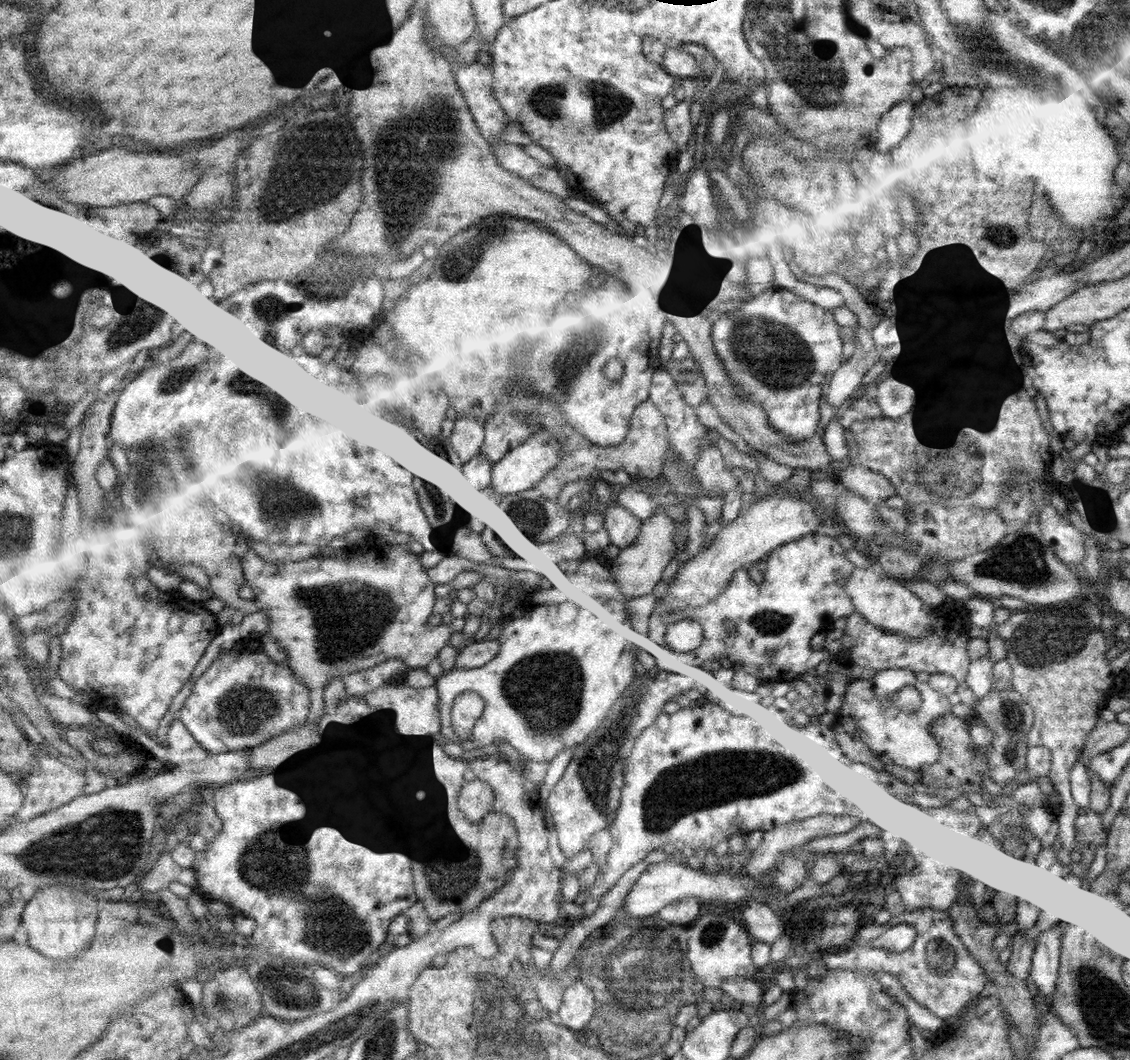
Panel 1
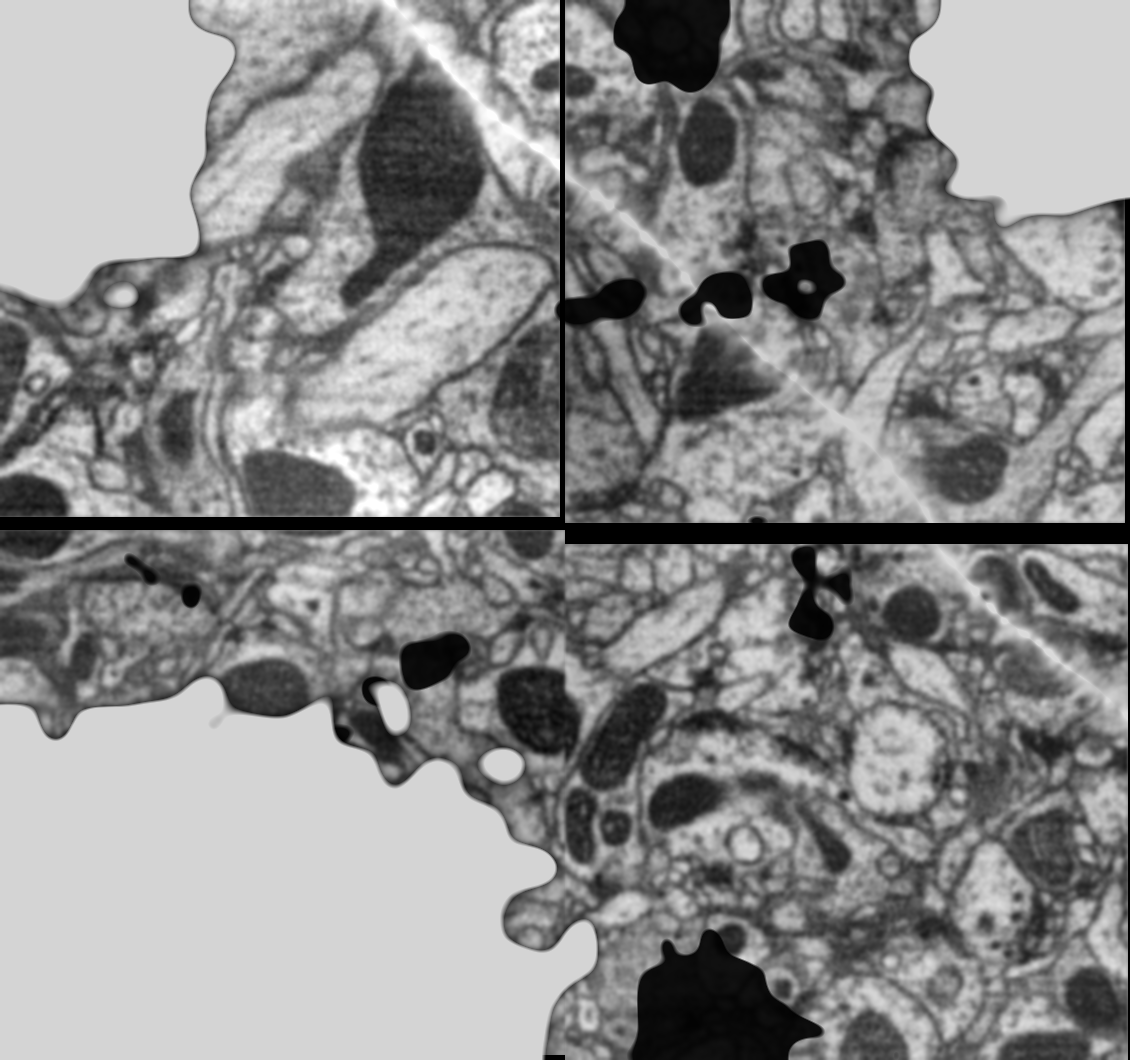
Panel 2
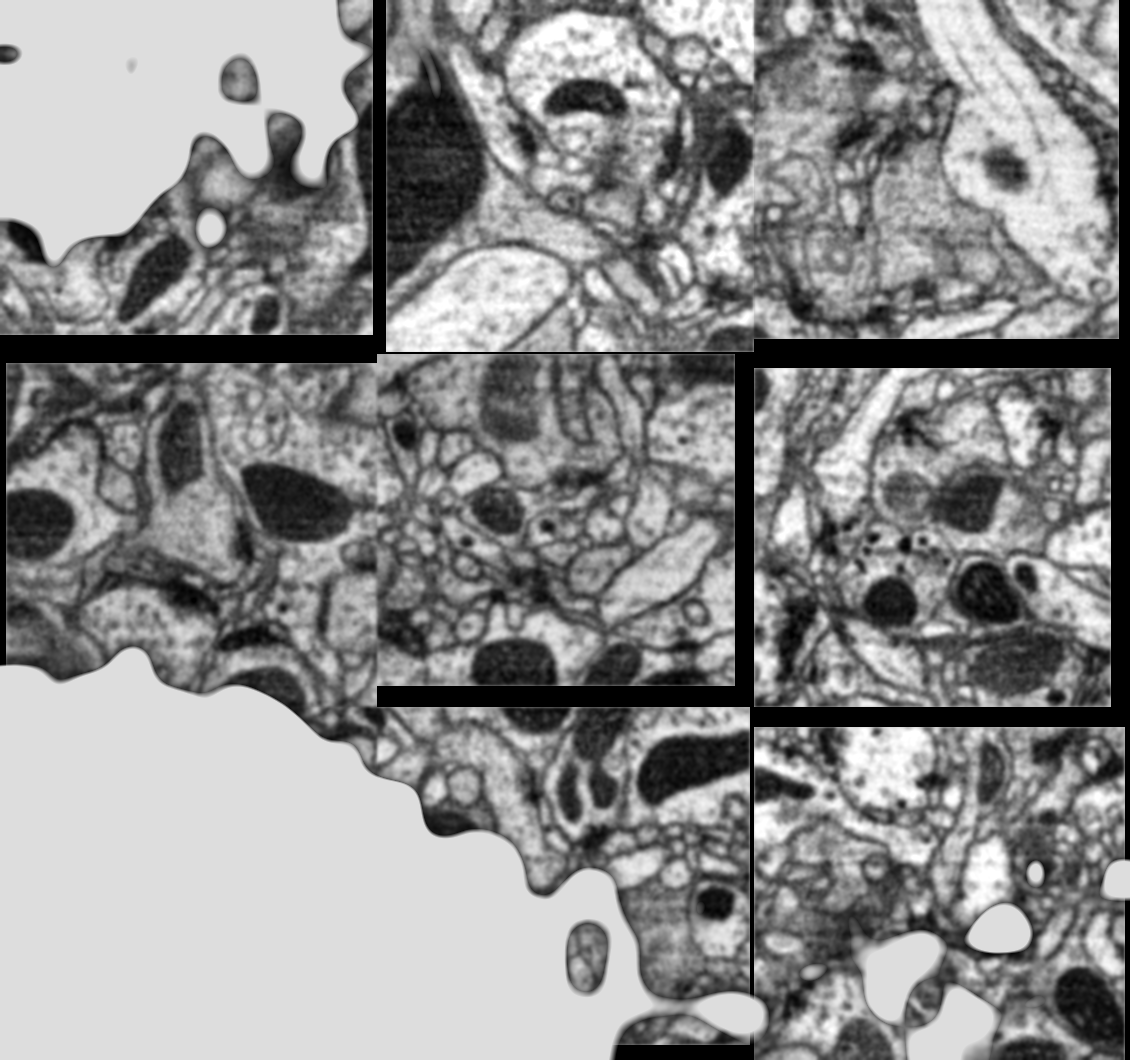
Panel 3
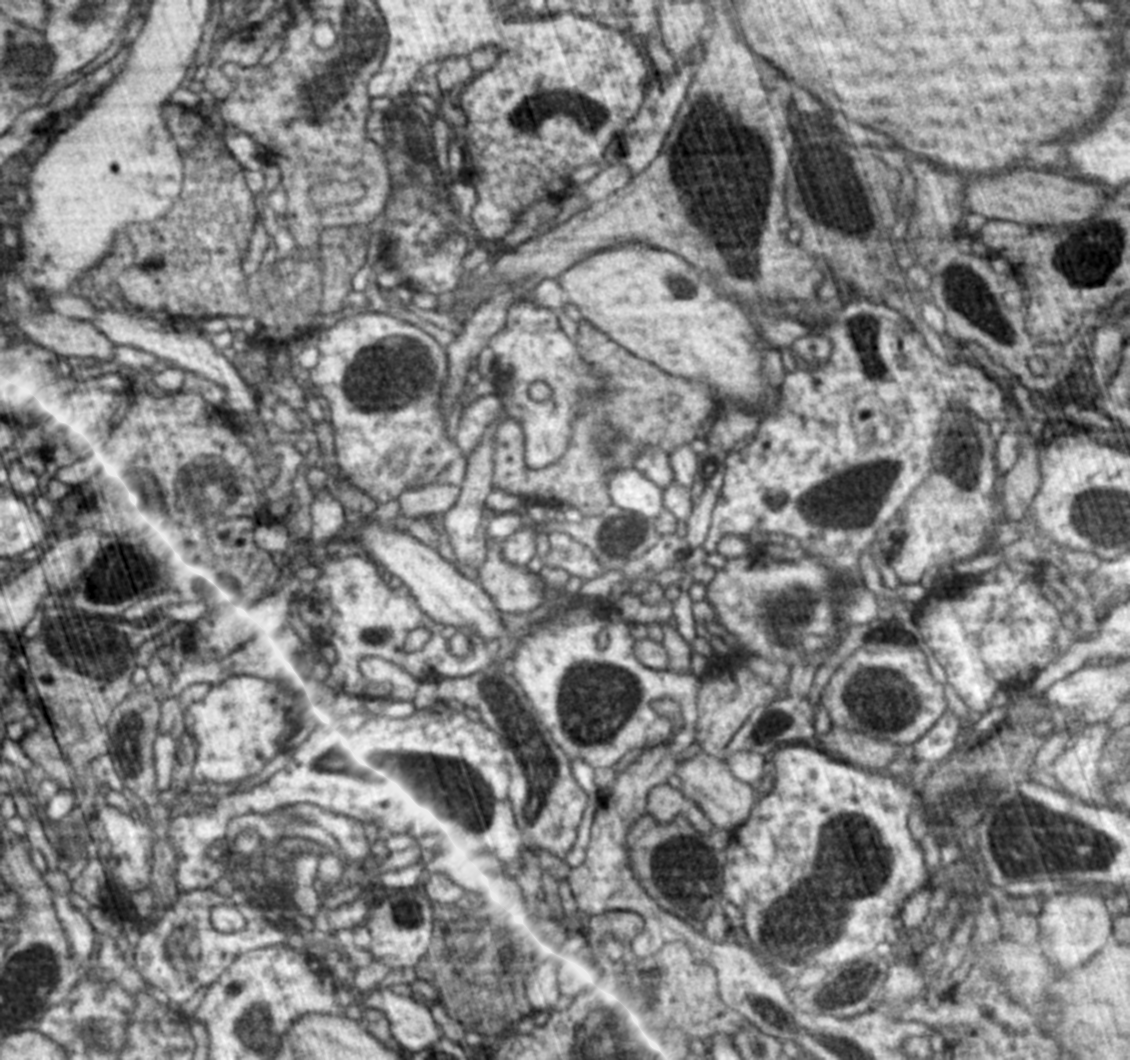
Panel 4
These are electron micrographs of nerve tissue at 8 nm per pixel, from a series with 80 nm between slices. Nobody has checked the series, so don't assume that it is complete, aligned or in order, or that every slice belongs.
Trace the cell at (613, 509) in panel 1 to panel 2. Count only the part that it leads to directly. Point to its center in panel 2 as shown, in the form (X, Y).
(638, 577)

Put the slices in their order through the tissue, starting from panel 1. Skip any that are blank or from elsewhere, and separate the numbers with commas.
1, 4, 3, 2

